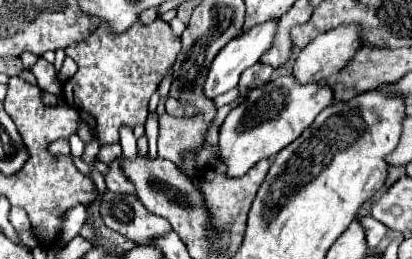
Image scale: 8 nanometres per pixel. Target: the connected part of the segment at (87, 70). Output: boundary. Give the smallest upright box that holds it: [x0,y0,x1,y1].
[63,20,181,144]

